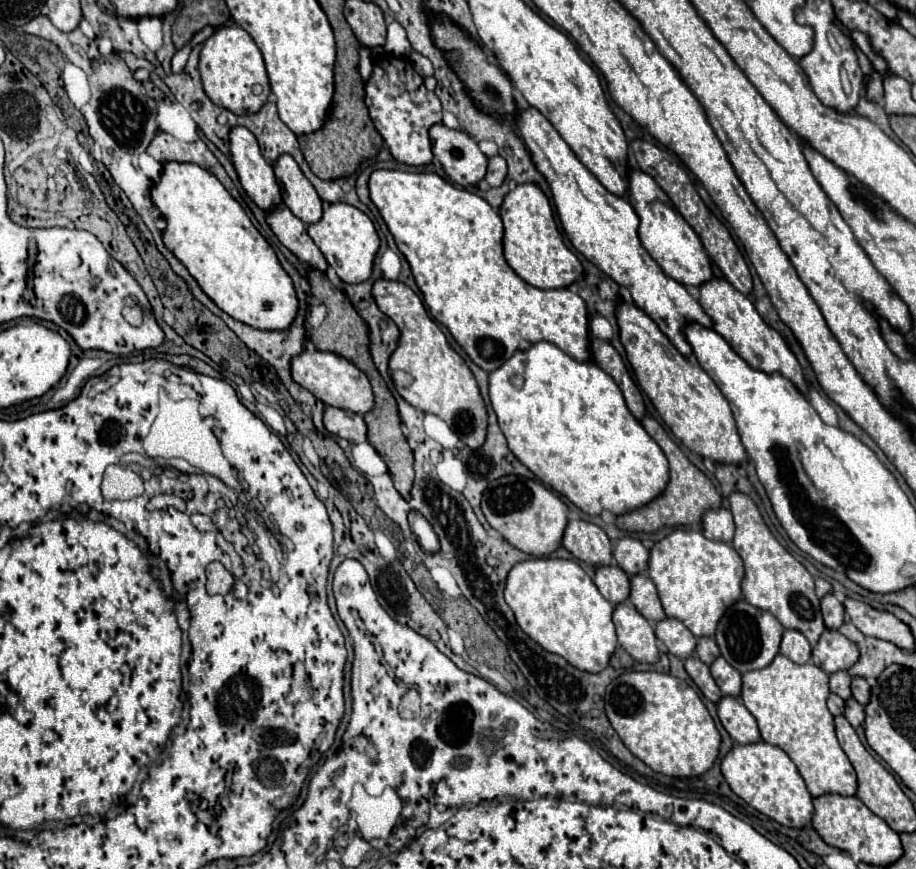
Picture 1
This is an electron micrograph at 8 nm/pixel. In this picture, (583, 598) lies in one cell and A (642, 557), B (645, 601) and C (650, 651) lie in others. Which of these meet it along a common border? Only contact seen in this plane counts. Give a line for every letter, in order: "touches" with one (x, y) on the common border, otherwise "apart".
A: apart
B: apart
C: touches (614, 626)

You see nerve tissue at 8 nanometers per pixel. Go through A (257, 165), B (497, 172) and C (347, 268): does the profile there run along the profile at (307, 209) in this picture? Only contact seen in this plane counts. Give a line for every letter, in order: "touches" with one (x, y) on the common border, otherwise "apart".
A: touches (276, 182)
B: apart
C: touches (319, 218)

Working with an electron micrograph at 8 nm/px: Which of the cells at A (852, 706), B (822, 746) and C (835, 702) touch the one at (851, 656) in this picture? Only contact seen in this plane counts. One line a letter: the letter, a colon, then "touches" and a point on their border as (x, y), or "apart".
A: apart
B: touches (819, 667)
C: apart

